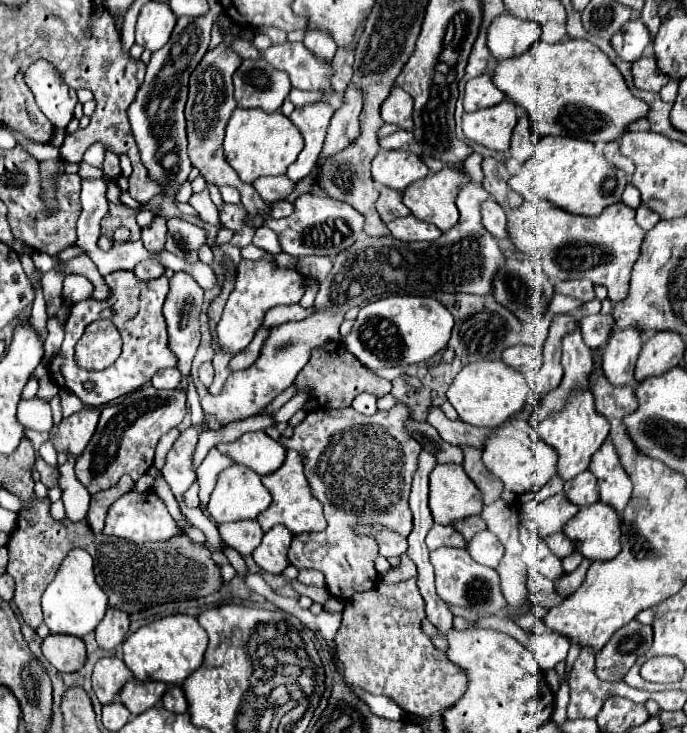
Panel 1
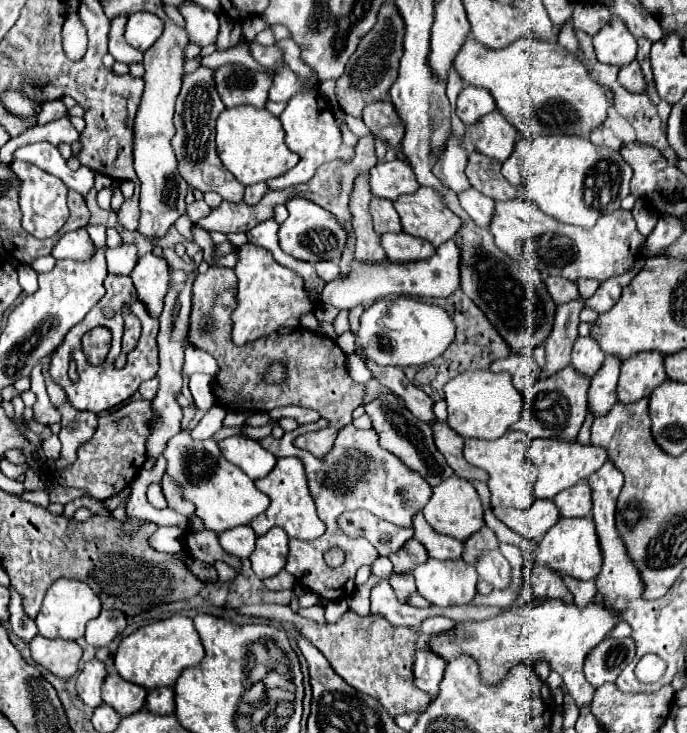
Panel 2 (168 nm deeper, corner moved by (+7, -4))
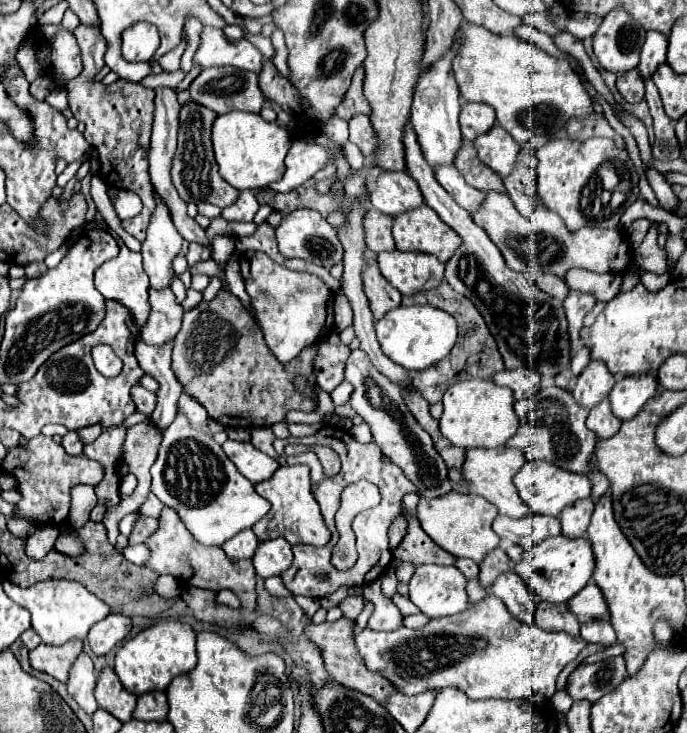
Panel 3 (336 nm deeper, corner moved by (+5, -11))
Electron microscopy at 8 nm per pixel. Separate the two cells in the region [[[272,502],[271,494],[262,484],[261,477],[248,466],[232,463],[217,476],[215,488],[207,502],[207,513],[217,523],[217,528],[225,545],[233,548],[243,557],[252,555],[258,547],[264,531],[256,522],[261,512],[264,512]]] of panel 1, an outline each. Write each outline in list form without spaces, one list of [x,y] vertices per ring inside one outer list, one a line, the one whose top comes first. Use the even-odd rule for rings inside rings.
[[[232,463],[217,476],[215,488],[207,502],[207,513],[212,520],[219,524],[239,522],[241,520],[255,519],[264,512],[272,502],[271,494],[262,484],[261,477],[248,466]]]
[[[256,519],[223,523],[217,525],[217,528],[224,544],[243,557],[252,555],[252,551],[258,547],[262,535],[265,534]]]

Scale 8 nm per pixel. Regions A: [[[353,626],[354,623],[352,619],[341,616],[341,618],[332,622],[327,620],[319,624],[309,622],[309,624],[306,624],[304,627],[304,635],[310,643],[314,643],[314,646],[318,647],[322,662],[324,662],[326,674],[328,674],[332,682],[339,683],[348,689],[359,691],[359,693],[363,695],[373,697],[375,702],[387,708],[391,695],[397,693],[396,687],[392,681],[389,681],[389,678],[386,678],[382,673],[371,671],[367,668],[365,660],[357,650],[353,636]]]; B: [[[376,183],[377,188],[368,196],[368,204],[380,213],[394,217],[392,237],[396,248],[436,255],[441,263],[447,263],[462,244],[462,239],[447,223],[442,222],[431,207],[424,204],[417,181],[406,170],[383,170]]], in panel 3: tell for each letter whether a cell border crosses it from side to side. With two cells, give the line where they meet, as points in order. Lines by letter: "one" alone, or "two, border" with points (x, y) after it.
A: one
B: two, border (423, 204), (405, 210), (394, 217)

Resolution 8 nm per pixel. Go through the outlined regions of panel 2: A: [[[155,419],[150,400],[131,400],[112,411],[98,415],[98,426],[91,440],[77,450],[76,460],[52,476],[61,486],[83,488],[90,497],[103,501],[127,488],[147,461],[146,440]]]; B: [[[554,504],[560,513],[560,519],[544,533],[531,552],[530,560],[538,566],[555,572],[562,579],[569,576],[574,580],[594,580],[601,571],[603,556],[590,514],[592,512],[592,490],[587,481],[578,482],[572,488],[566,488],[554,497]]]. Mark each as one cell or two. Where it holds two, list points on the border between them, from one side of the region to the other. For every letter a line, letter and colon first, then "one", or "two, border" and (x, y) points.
A: one
B: two, border (589, 516), (574, 517), (560, 517)

